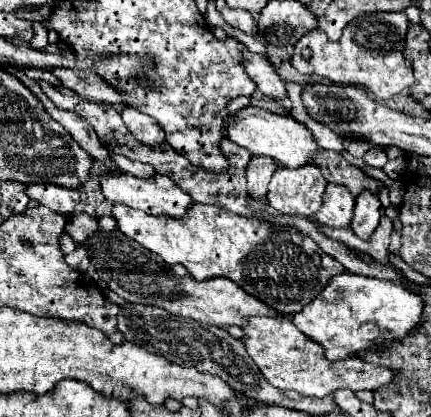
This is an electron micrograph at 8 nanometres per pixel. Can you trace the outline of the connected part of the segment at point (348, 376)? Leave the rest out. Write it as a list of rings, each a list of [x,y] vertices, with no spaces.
[[[250,317],[248,325],[242,327],[244,337],[242,343],[250,353],[252,361],[258,365],[264,379],[276,389],[288,391],[294,389],[306,397],[324,397],[342,387],[350,391],[376,391],[392,379],[392,371],[382,365],[370,365],[360,357],[352,355],[338,361],[328,361],[324,357],[324,349],[310,341],[296,325],[284,317]]]

